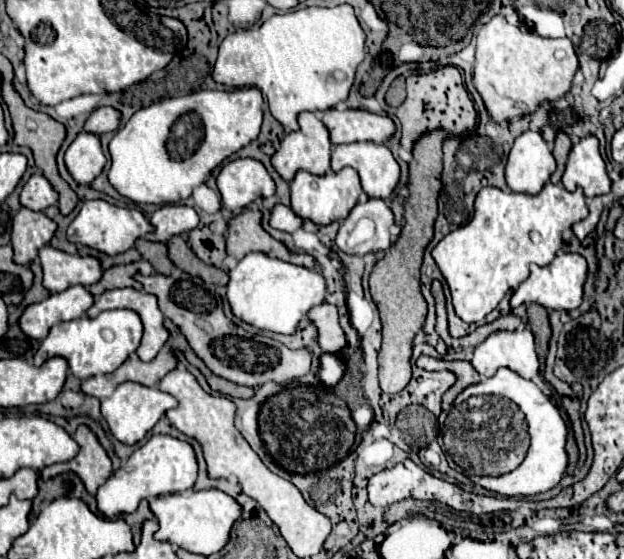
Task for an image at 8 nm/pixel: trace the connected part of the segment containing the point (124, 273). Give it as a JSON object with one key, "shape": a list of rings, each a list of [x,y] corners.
{"shape":[[[146,260],[132,262],[132,264],[126,264],[126,266],[112,266],[102,274],[102,280],[92,284],[88,290],[90,290],[92,296],[100,296],[102,292],[112,290],[112,288],[136,288],[136,290],[142,290],[142,286],[134,280],[136,272],[142,272],[144,276],[150,276],[154,272],[154,268]]]}

